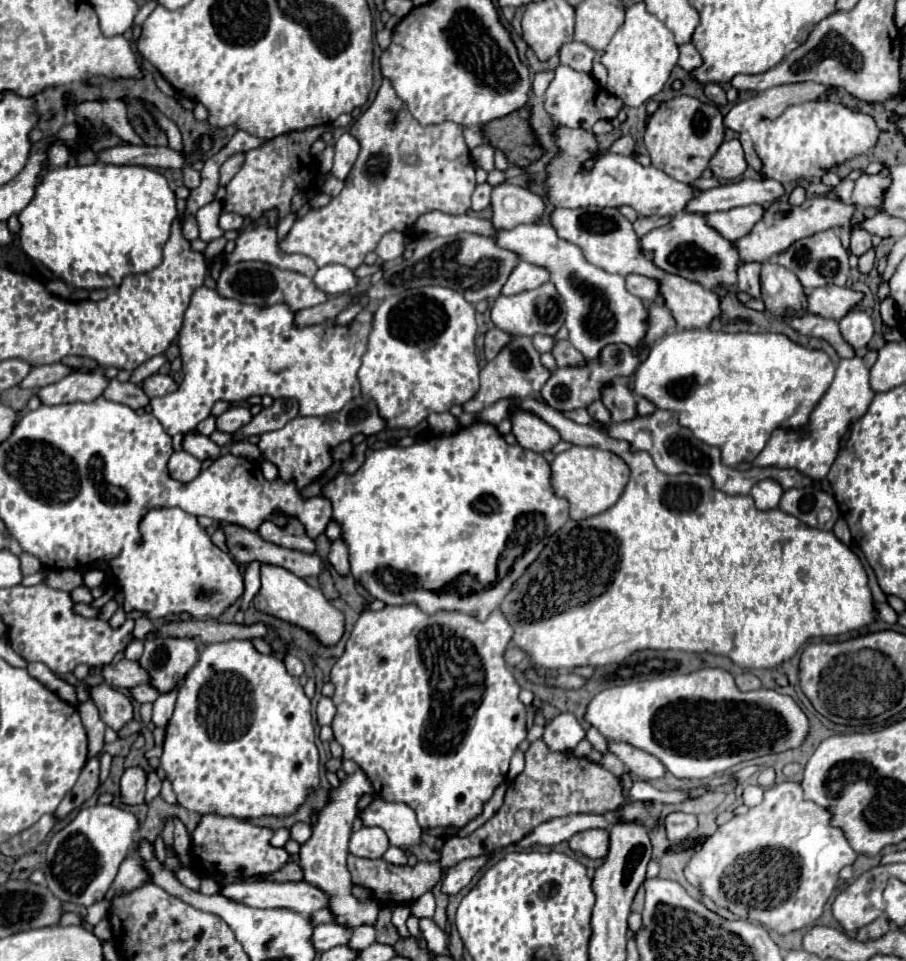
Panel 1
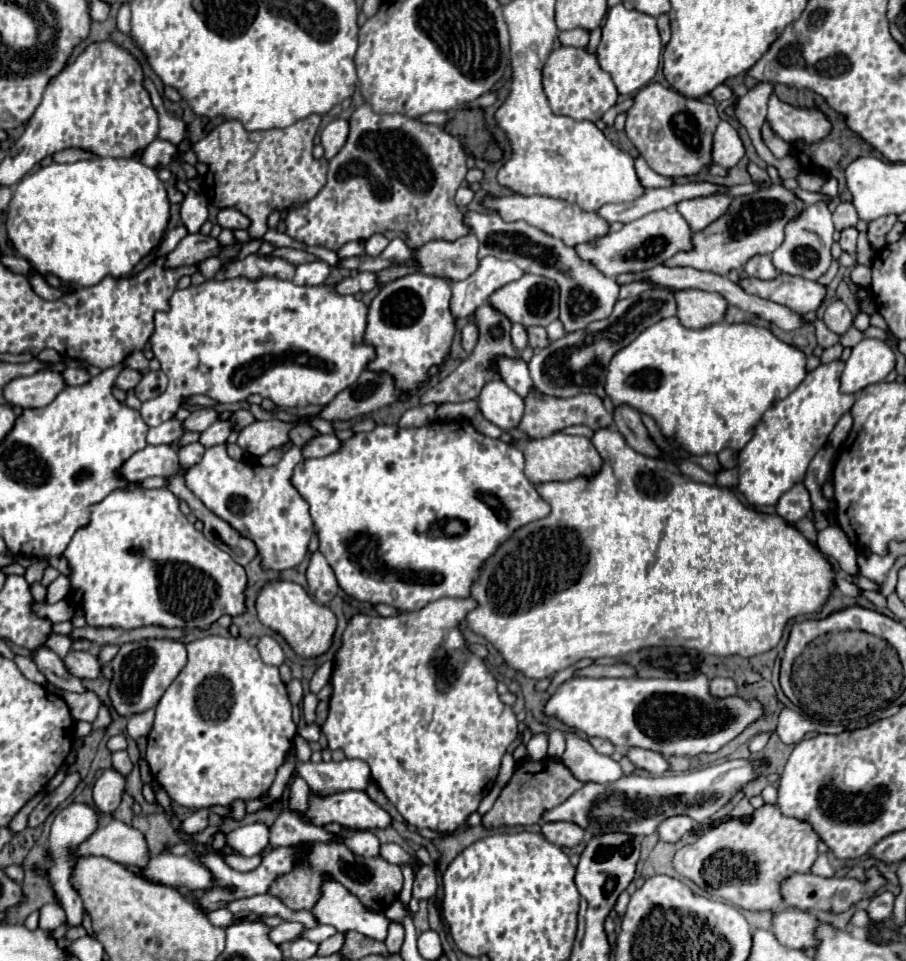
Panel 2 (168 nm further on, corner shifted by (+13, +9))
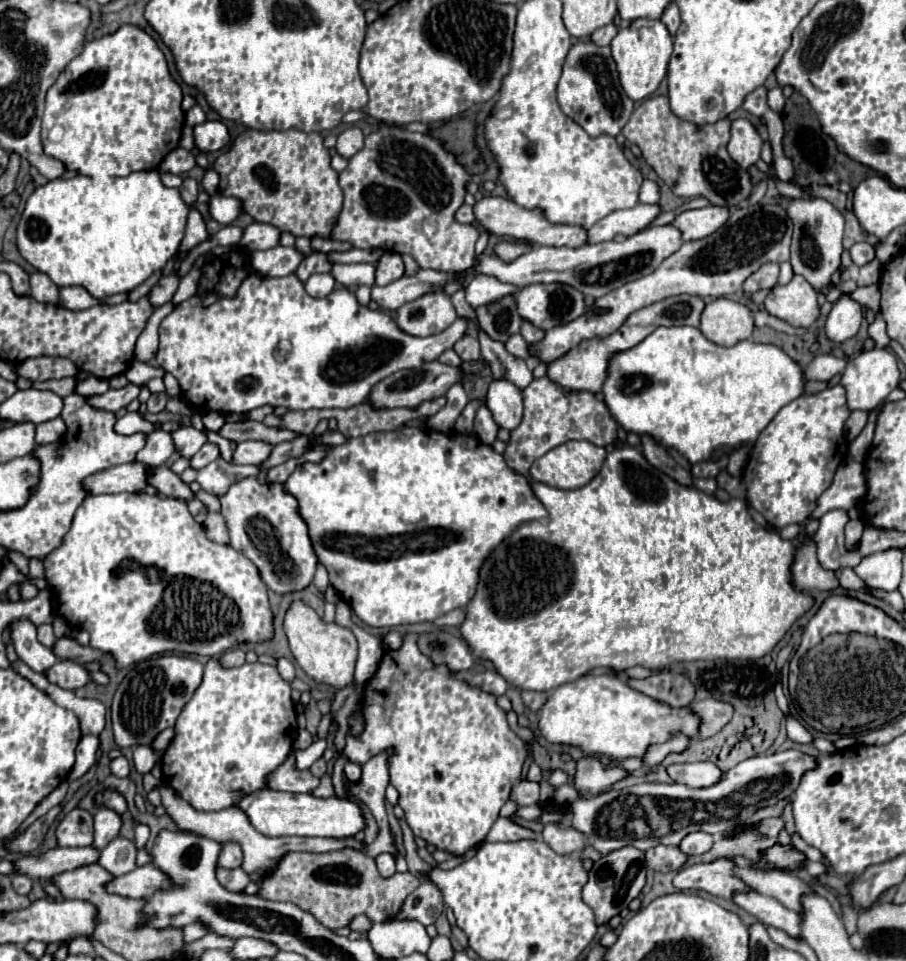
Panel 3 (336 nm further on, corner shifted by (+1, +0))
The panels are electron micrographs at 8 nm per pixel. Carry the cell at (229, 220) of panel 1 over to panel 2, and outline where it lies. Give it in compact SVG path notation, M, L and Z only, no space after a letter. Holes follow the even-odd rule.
M224 208L218 214L218 224L222 228L230 228L230 230L248 230L250 220L242 212L238 212L234 208Z

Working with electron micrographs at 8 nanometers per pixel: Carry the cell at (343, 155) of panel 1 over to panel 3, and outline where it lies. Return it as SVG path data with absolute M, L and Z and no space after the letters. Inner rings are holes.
M348 127L338 135L338 143L336 143L336 151L344 157L350 159L354 153L358 153L364 145L364 135L358 127Z

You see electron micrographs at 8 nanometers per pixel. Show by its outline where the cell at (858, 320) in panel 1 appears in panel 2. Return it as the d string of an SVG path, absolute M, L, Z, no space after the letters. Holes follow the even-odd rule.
M834 300L824 312L824 324L836 334L844 334L852 326L852 314L848 306L842 300Z

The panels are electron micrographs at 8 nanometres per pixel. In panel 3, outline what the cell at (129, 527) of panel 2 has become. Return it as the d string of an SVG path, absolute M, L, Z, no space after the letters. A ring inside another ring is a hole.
M116 493L116 495L90 495L76 511L74 521L70 531L64 537L64 543L54 549L46 559L46 577L56 591L56 601L58 601L58 615L66 619L66 623L76 625L80 629L86 629L90 633L90 645L102 651L108 651L116 657L118 667L128 667L136 661L144 661L156 653L164 651L178 651L178 653L196 653L196 655L206 655L206 657L216 657L234 645L242 641L264 641L272 637L272 611L268 603L268 593L266 585L262 583L256 565L248 561L242 553L232 549L230 545L218 545L206 539L204 527L194 521L190 515L188 507L180 499L162 499L156 495L148 493Z

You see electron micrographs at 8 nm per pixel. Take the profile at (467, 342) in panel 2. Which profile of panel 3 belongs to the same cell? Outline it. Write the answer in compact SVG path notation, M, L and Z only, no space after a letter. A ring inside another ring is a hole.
M464 335L456 345L454 351L462 357L462 361L478 361L480 359L480 343L478 339Z

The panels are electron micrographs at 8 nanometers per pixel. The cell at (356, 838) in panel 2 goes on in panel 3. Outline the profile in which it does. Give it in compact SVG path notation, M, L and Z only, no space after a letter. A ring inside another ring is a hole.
M380 853L376 857L376 865L378 865L378 871L382 877L392 877L396 873L396 863L390 853Z

